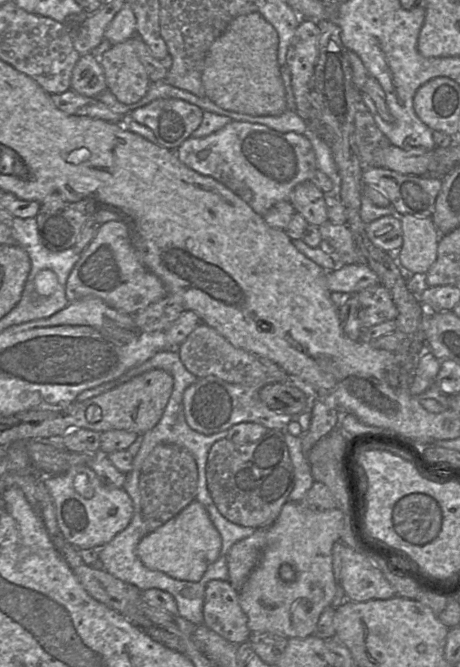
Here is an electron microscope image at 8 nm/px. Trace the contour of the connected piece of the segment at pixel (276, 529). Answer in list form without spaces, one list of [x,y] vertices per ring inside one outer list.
[[[288,501],[276,521],[267,529],[266,546],[258,564],[239,591],[239,604],[247,615],[251,633],[271,632],[286,638],[314,635],[321,613],[331,606],[336,593],[332,549],[341,540],[344,513],[338,509],[316,510],[303,502]]]

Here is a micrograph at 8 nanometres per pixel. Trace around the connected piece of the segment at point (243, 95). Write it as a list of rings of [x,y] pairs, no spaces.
[[[258,12],[238,16],[212,43],[204,63],[205,95],[224,110],[251,116],[279,116],[287,110],[286,91],[278,63],[279,37]]]

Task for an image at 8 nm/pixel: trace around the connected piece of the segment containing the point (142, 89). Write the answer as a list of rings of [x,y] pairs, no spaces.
[[[134,37],[111,46],[98,60],[106,85],[118,101],[133,104],[146,95],[150,79],[134,49]]]

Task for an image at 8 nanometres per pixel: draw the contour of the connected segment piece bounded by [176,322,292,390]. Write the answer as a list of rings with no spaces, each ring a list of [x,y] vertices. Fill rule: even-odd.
[[[203,322],[198,324],[176,350],[186,369],[198,378],[216,376],[228,383],[248,386],[256,390],[266,384],[283,383],[292,378],[271,360],[234,347],[214,328]]]

